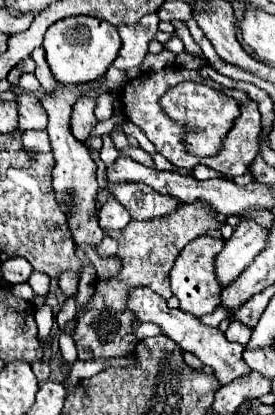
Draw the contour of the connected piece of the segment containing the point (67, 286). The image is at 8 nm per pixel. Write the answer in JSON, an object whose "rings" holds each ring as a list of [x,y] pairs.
{"rings":[[[65,272],[59,276],[59,288],[63,290],[65,298],[71,298],[75,294],[77,282],[79,282],[79,276],[75,272]]]}

